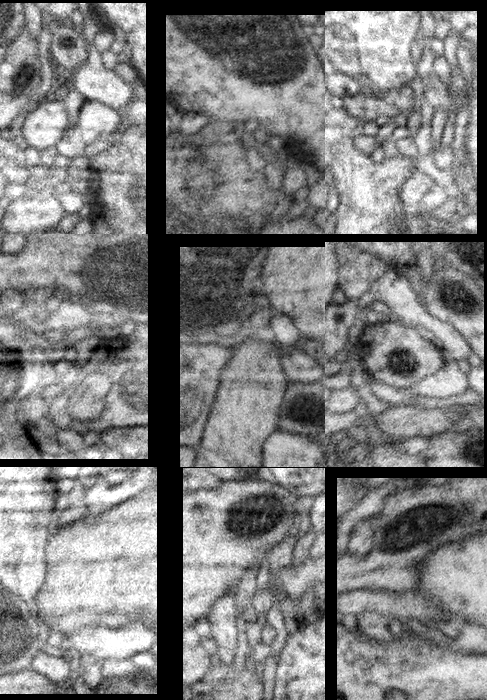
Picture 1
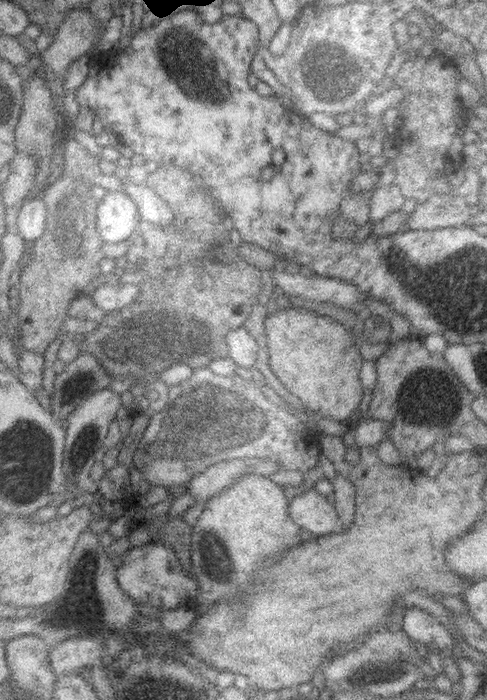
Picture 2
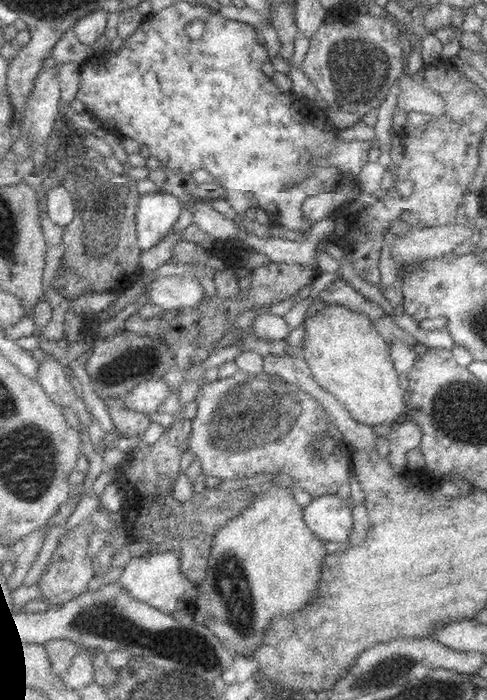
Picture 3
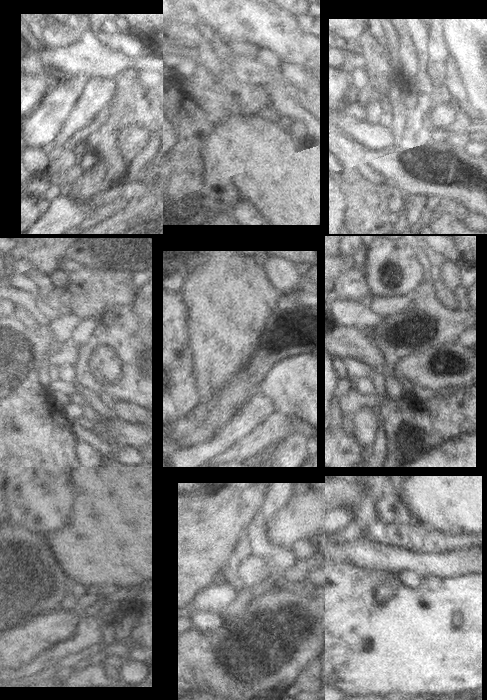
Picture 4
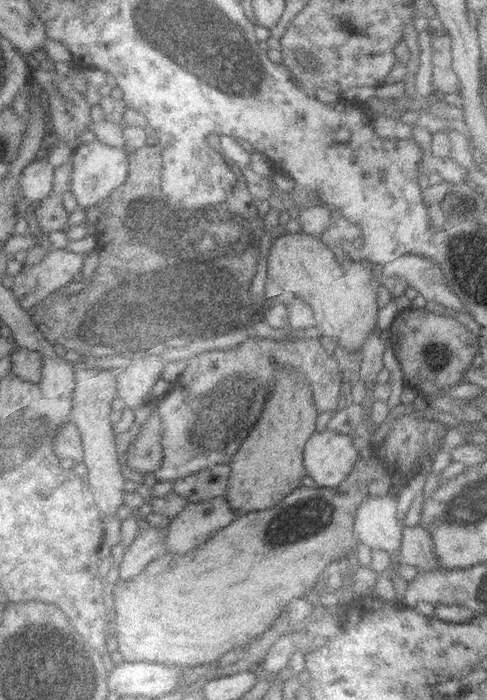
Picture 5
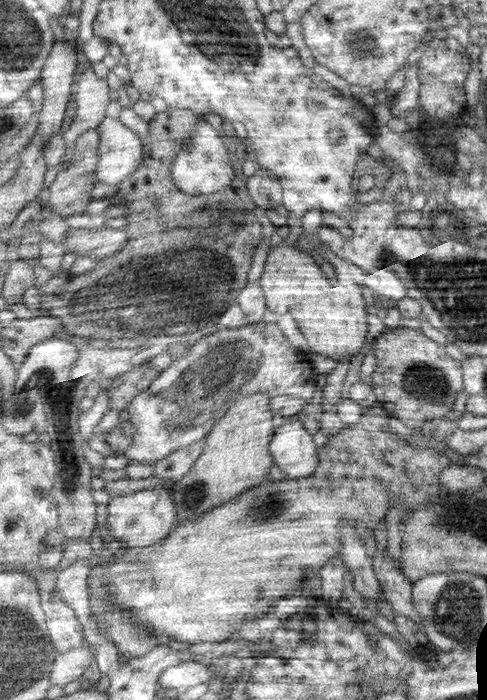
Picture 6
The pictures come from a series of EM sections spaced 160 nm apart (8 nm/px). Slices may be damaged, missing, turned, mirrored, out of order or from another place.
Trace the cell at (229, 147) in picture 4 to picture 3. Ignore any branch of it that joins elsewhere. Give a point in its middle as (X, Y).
(346, 355)

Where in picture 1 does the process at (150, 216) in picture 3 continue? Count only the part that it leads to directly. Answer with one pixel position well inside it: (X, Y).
(98, 121)

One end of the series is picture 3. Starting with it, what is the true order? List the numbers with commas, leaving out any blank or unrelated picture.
3, 2, 6, 5, 1, 4

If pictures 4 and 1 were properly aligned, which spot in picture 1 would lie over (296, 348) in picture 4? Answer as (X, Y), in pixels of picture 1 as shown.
(294, 425)

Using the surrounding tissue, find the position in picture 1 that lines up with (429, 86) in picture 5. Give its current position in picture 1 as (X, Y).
(439, 106)

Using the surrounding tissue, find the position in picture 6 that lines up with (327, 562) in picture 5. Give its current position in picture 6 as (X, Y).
(283, 556)

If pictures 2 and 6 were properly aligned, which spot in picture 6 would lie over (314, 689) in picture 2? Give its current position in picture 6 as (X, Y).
(271, 654)

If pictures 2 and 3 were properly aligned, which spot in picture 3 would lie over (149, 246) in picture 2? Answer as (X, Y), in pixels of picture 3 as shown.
(182, 242)

